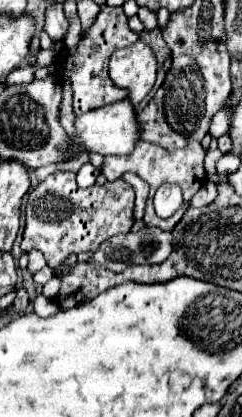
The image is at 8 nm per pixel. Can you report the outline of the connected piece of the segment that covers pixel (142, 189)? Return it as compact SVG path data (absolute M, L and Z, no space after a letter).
M125 172L121 178L125 182L129 182L133 186L133 190L135 190L135 212L133 214L139 220L143 216L143 212L145 212L145 200L147 200L147 194L149 194L149 186L137 174L131 174L131 172Z

